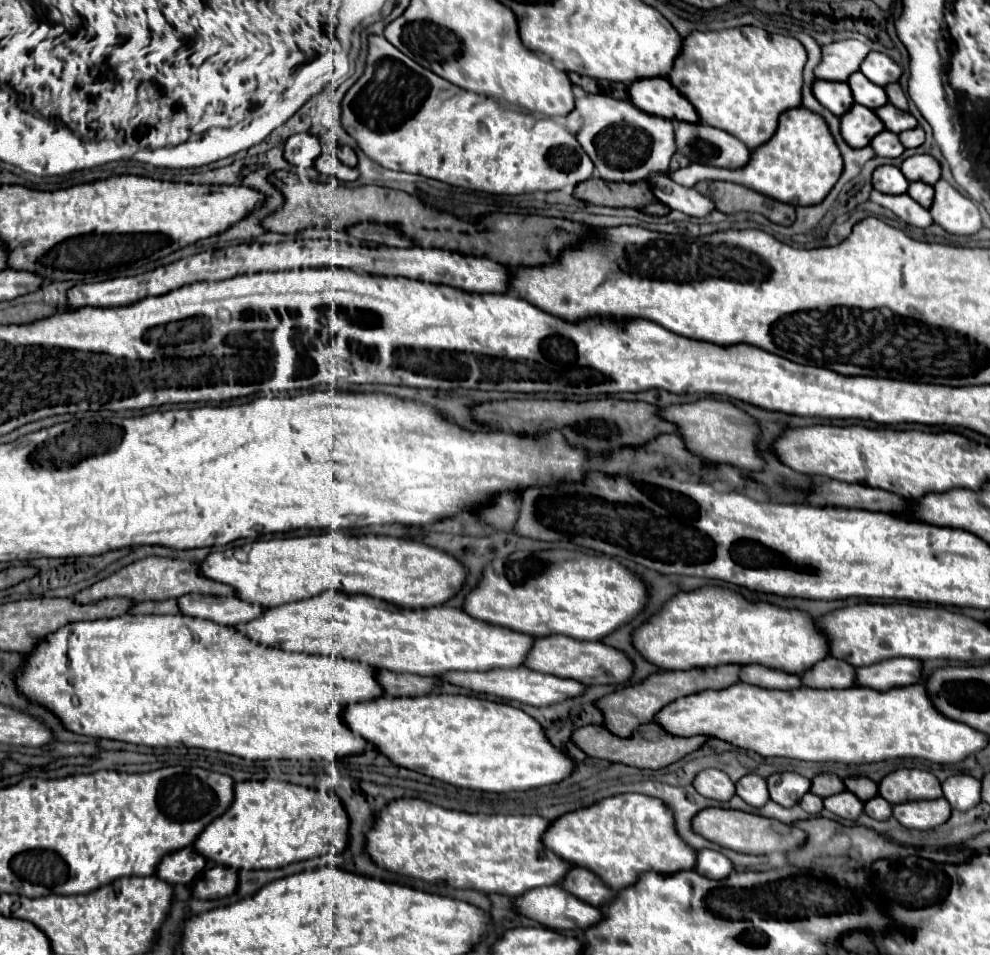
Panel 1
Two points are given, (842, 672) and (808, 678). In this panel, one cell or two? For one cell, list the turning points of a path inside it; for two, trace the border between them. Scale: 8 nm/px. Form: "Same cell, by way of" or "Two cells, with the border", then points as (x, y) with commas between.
Same cell, by way of (826, 678)

